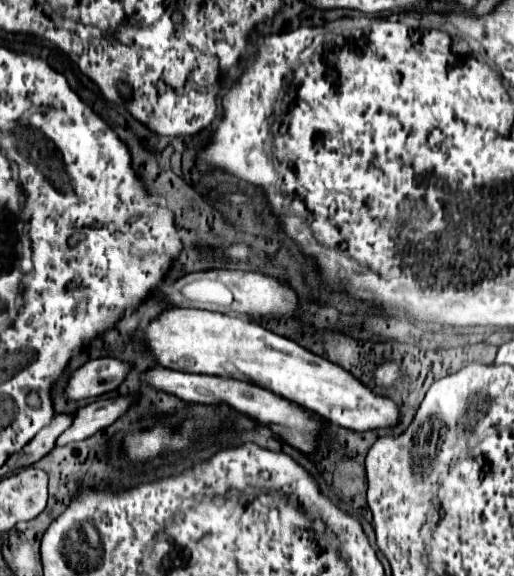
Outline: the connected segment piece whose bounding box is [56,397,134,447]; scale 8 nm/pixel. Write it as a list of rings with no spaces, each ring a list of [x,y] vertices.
[[[116,397],[116,399],[98,399],[80,407],[74,415],[72,425],[58,437],[56,447],[64,447],[74,441],[84,441],[92,437],[96,431],[112,425],[126,407],[134,401],[134,397]]]

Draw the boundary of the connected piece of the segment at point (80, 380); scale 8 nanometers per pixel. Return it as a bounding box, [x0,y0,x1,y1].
[64,357,130,401]

